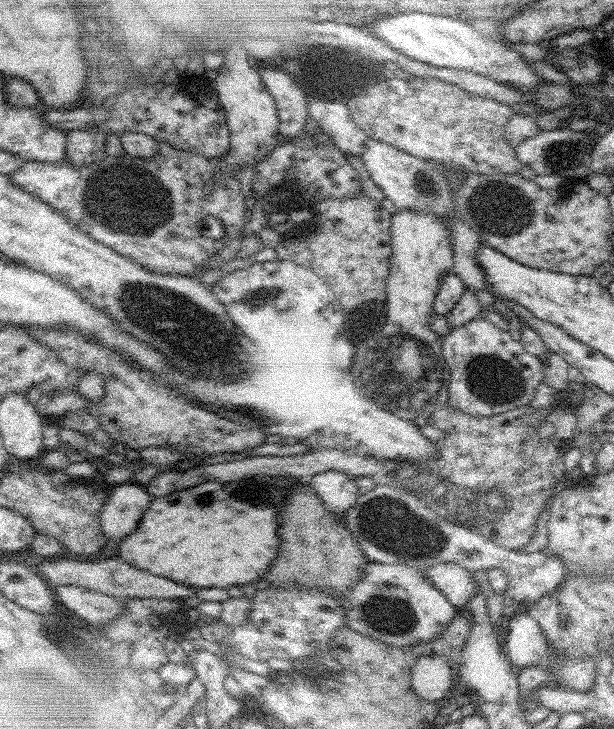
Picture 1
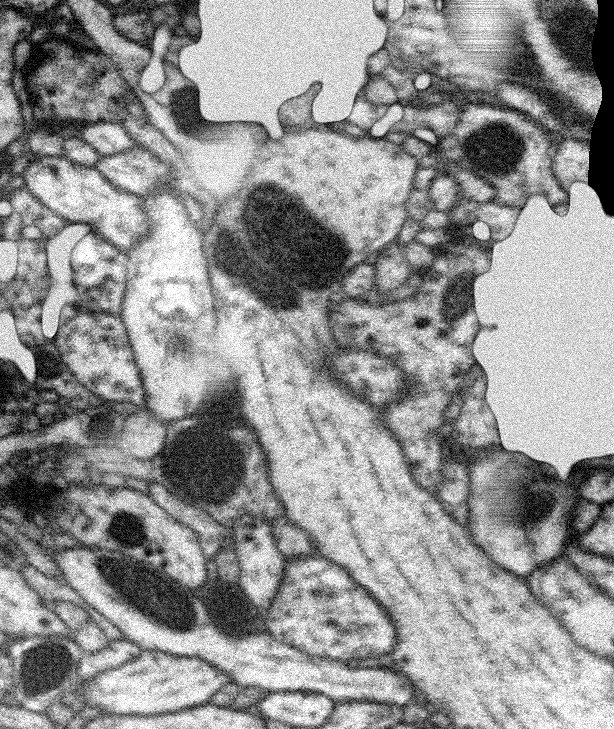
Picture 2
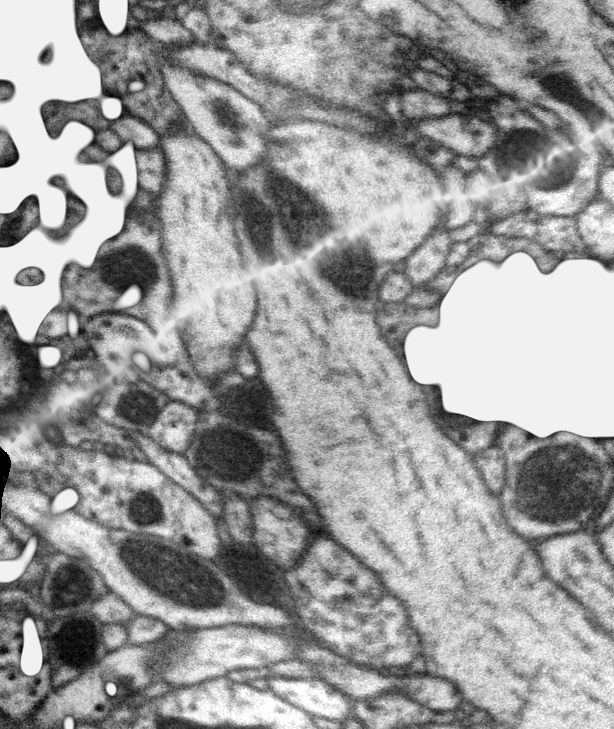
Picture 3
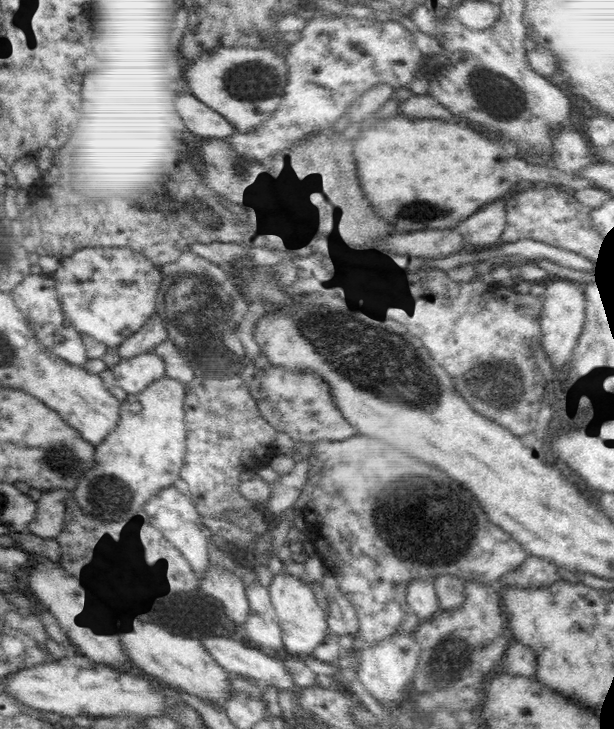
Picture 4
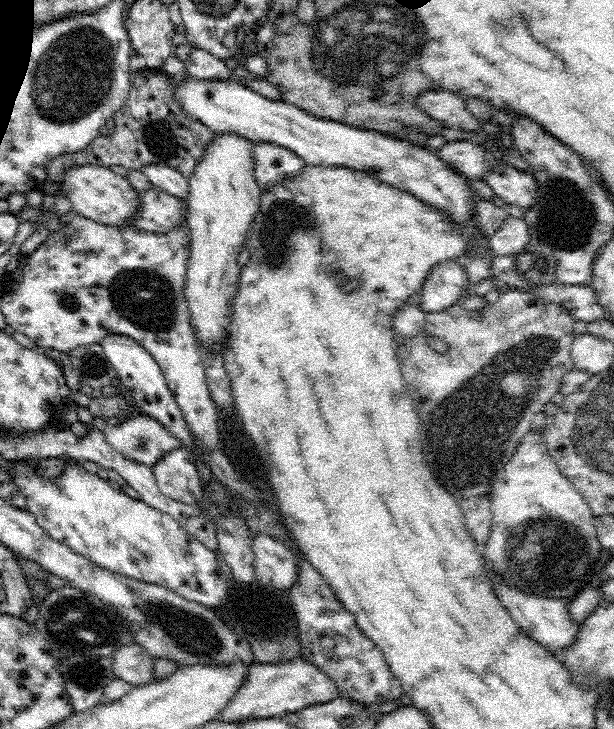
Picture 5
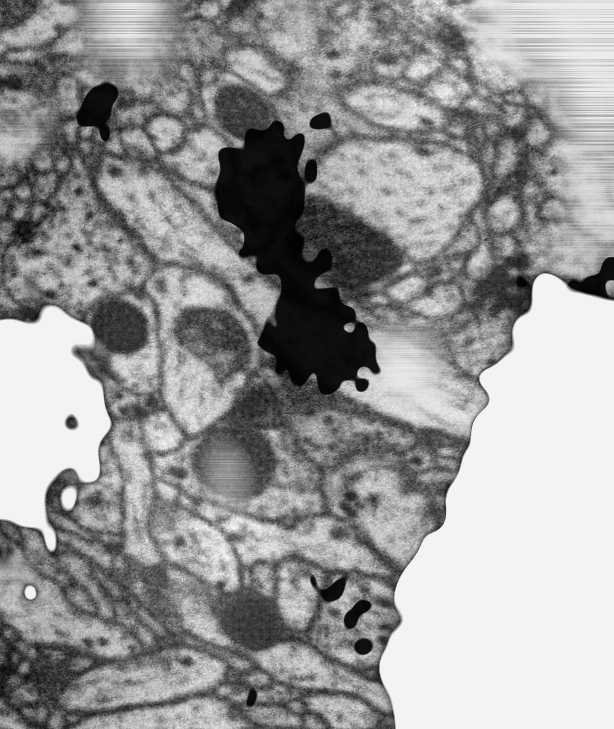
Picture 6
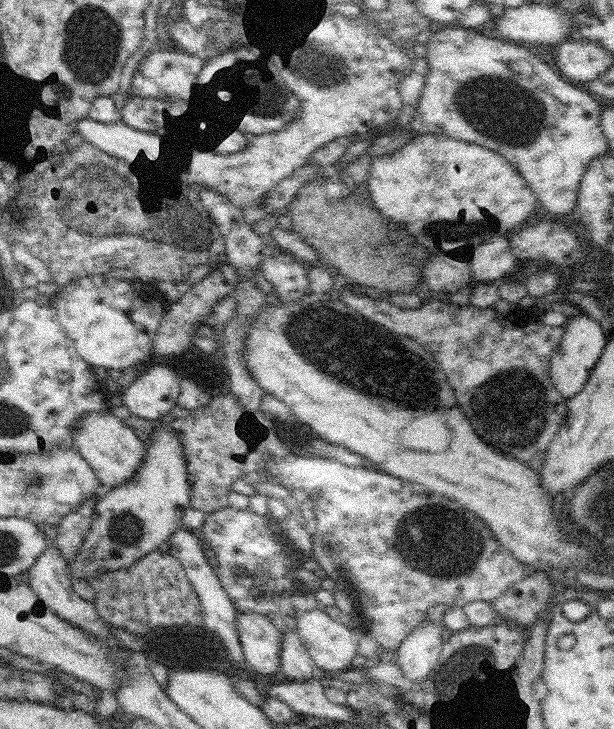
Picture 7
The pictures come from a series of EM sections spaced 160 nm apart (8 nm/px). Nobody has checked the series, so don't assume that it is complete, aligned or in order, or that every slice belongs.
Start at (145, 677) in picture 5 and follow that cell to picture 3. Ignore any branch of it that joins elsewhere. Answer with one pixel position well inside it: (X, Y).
(110, 610)

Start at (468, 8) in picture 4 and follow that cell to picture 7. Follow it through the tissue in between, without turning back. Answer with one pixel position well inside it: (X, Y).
(530, 23)

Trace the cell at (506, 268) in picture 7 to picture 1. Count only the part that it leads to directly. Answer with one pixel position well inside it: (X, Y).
(123, 511)

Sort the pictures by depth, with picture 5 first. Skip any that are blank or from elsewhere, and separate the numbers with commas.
5, 3, 2, 6, 1, 4, 7

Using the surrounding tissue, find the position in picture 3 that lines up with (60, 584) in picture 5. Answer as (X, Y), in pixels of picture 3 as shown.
(58, 547)

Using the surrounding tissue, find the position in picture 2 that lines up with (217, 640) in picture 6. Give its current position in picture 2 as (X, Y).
(197, 651)

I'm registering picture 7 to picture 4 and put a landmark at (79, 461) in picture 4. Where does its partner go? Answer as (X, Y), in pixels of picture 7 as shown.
(94, 492)

